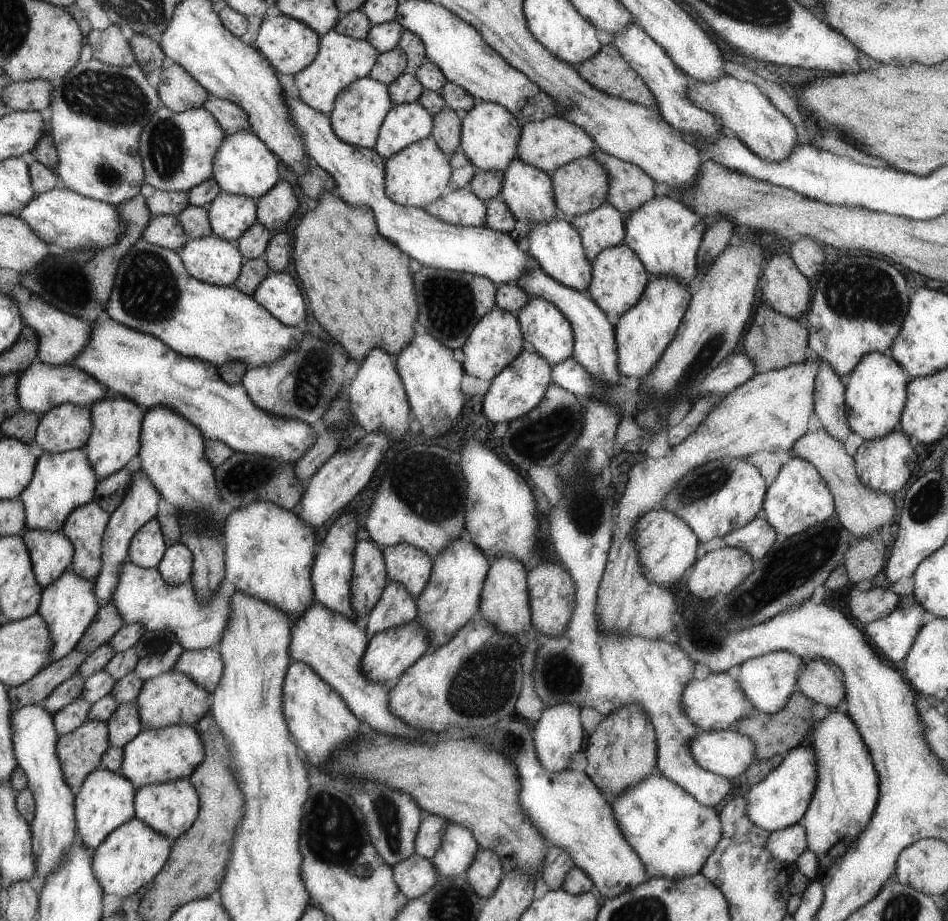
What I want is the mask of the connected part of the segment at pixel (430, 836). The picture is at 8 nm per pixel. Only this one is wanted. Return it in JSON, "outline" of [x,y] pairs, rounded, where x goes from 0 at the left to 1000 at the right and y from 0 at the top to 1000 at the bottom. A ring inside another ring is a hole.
{"outline":[[[460,885],[447,888],[438,910],[438,925],[448,933],[457,933],[467,914],[473,890]]]}

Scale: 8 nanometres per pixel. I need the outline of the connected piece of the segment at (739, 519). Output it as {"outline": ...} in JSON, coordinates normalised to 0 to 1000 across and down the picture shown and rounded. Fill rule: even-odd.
{"outline":[[[762,496],[724,514],[692,552],[722,564],[733,577],[737,588],[744,590],[751,584],[764,584],[770,577],[793,567],[804,554],[809,532],[809,522],[796,503],[778,496]]]}

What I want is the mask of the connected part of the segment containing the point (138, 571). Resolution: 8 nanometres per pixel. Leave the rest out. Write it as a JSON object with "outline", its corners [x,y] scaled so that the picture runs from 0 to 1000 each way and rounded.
{"outline":[[[138,608],[126,621],[126,634],[115,654],[127,666],[132,679],[147,678],[154,686],[179,685],[194,707],[228,704],[245,671],[243,649],[236,647],[233,640],[222,650],[215,650],[209,647],[201,631],[181,636],[173,630],[166,616],[153,618]]]}

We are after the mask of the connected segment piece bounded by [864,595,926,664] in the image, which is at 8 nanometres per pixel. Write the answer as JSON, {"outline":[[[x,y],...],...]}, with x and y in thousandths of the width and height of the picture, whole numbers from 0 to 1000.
{"outline":[[[949,648],[945,662],[935,671],[916,676],[911,688],[930,714],[941,721],[954,717],[964,699],[968,685],[974,681],[976,660],[964,649]]]}

